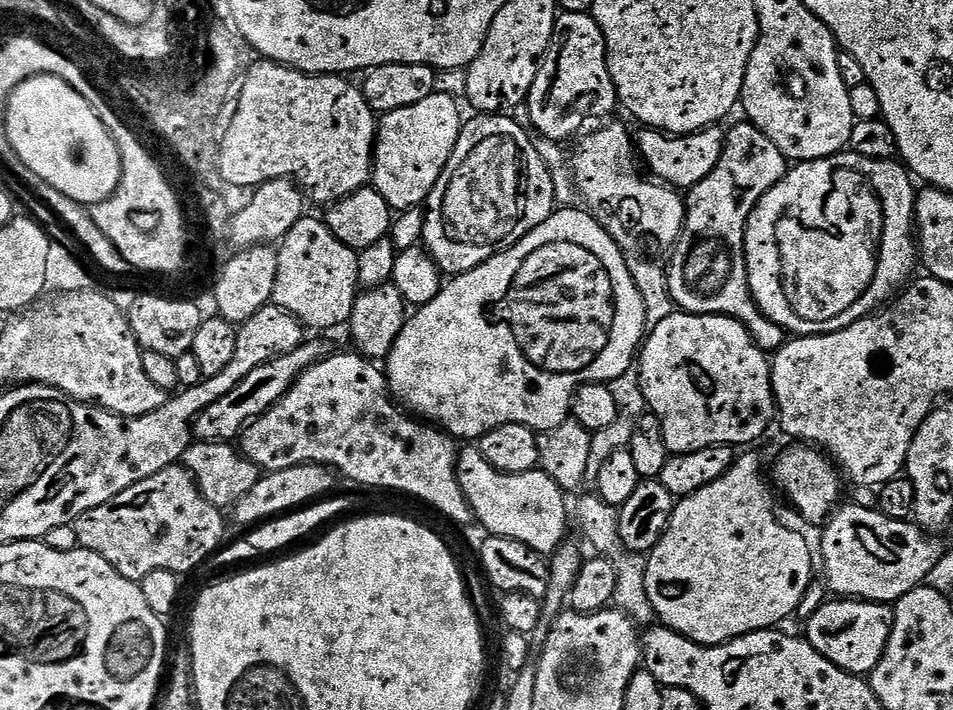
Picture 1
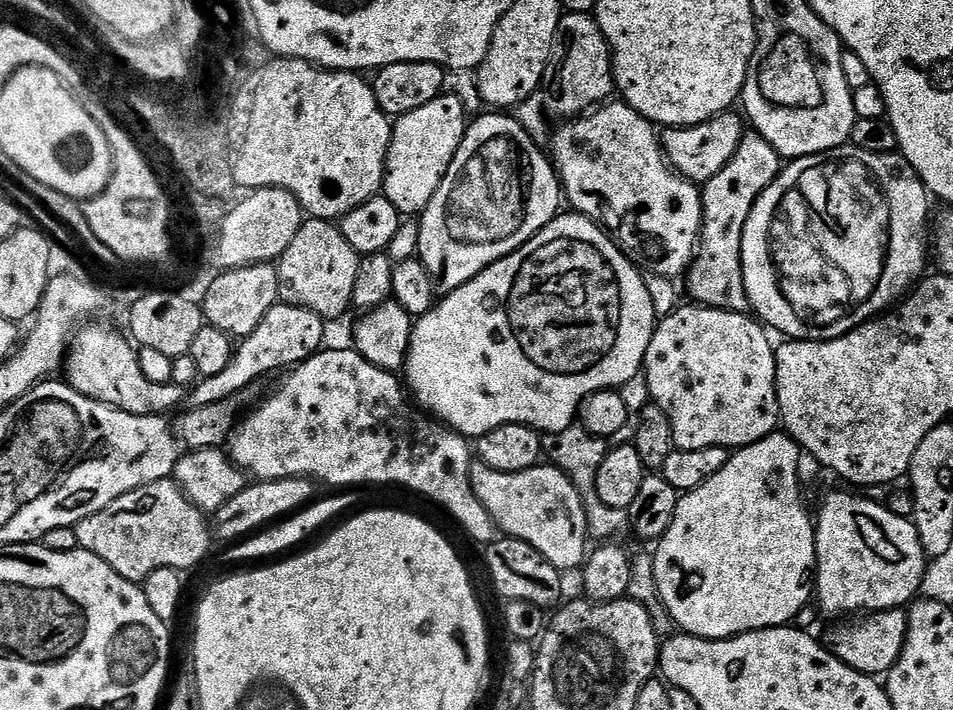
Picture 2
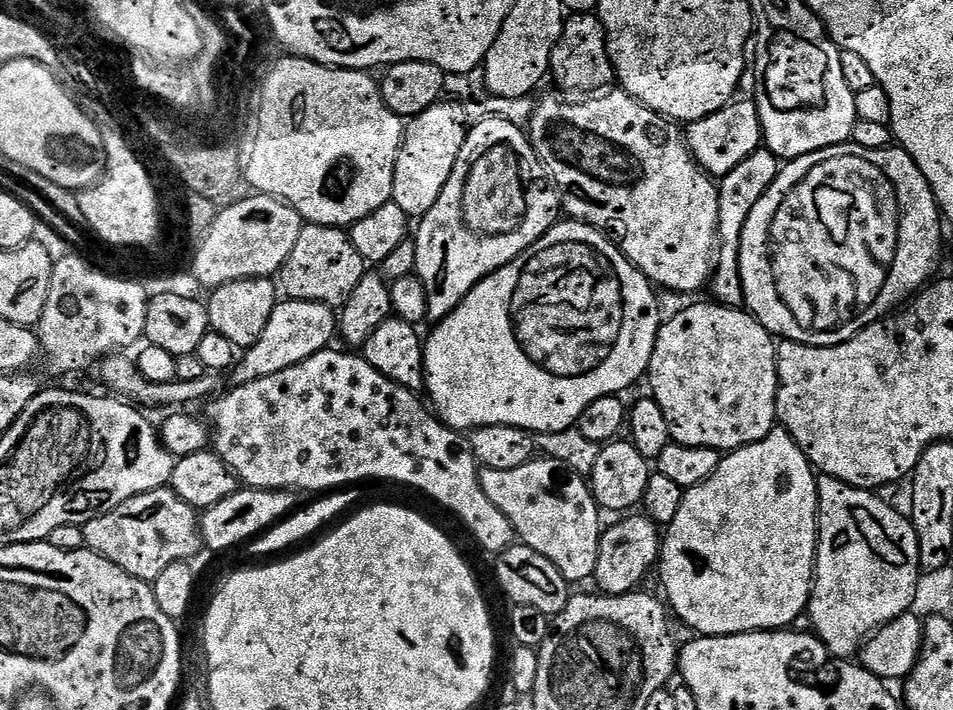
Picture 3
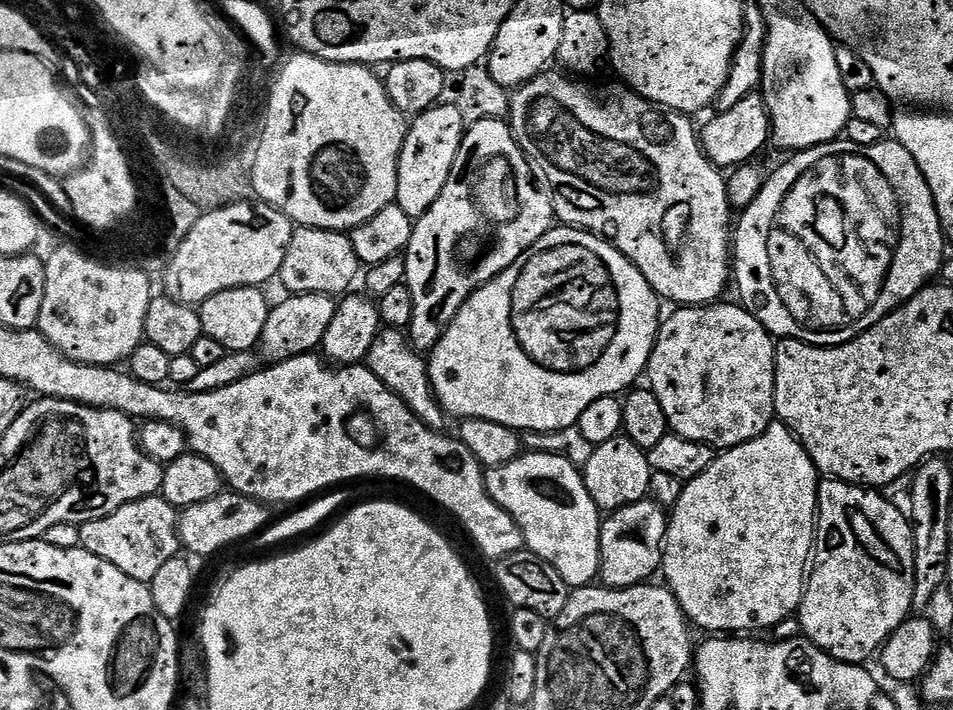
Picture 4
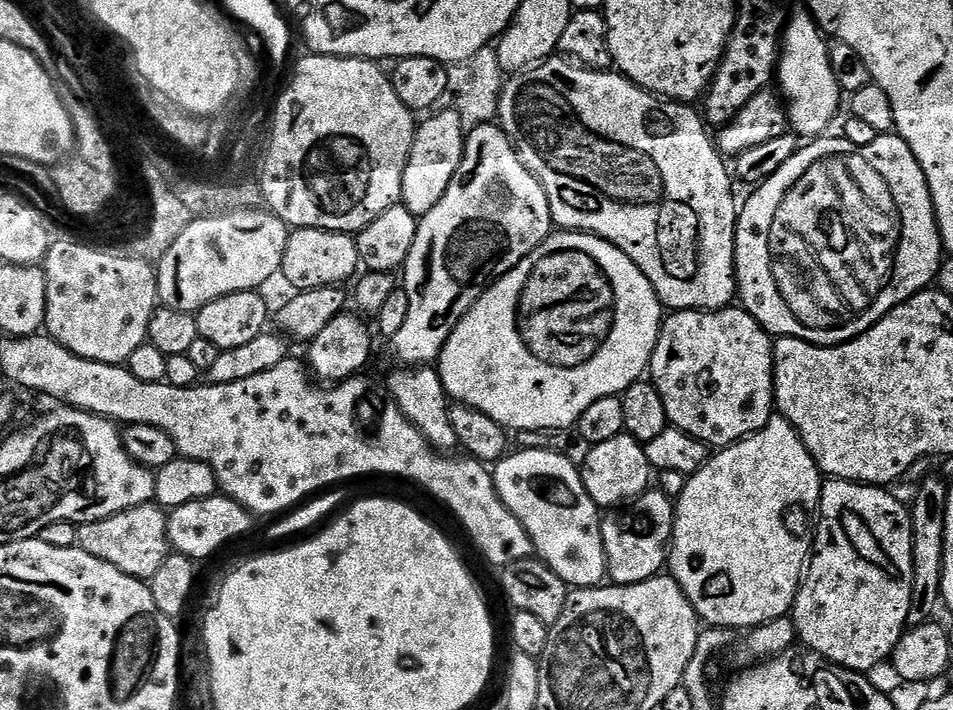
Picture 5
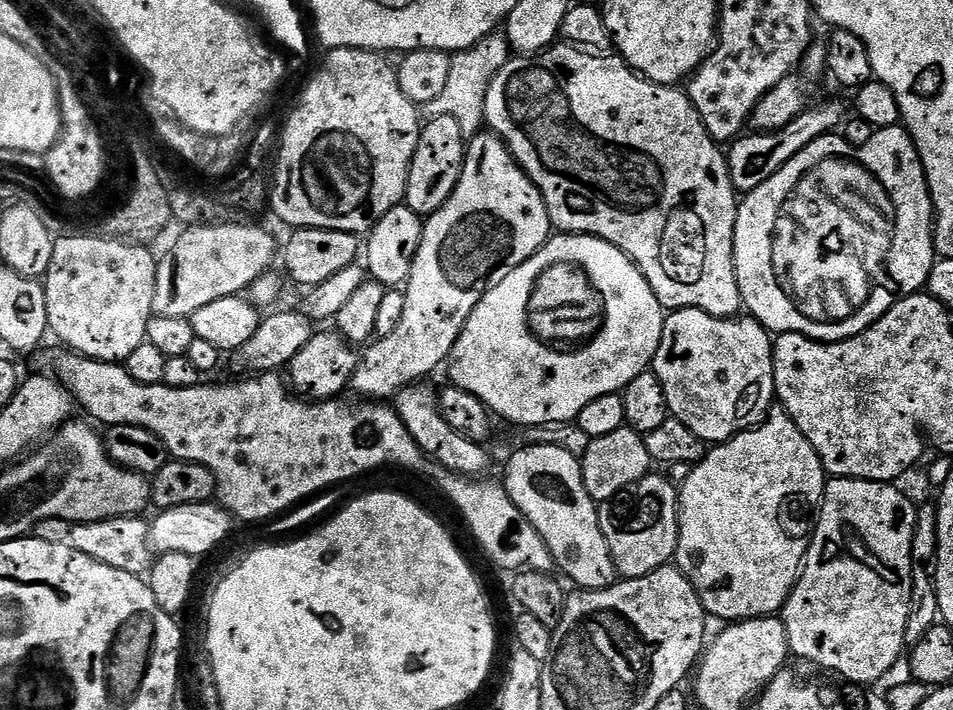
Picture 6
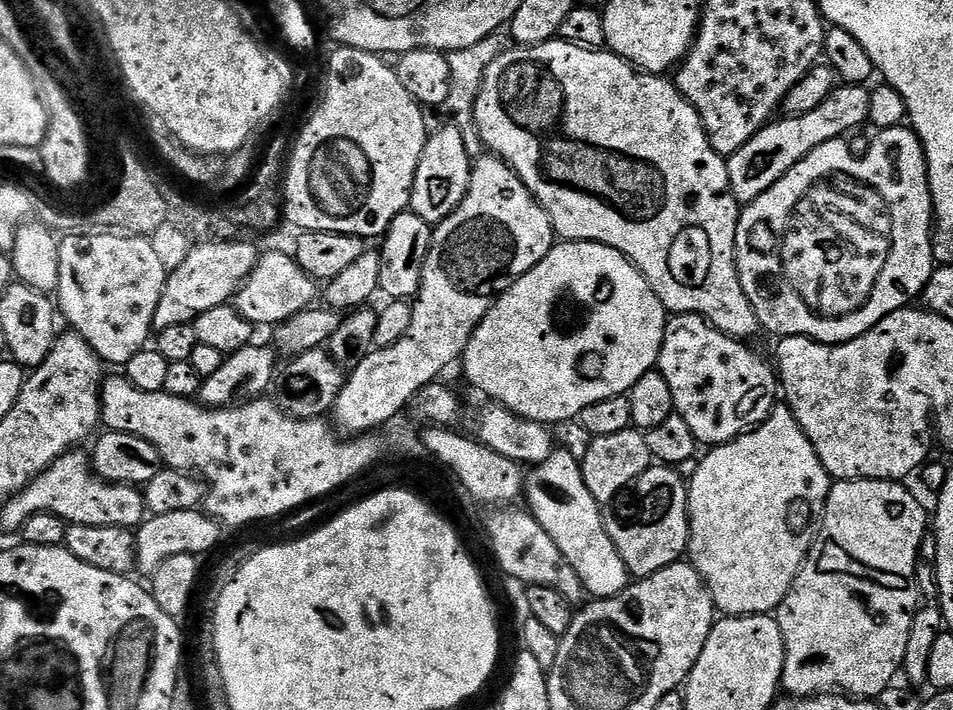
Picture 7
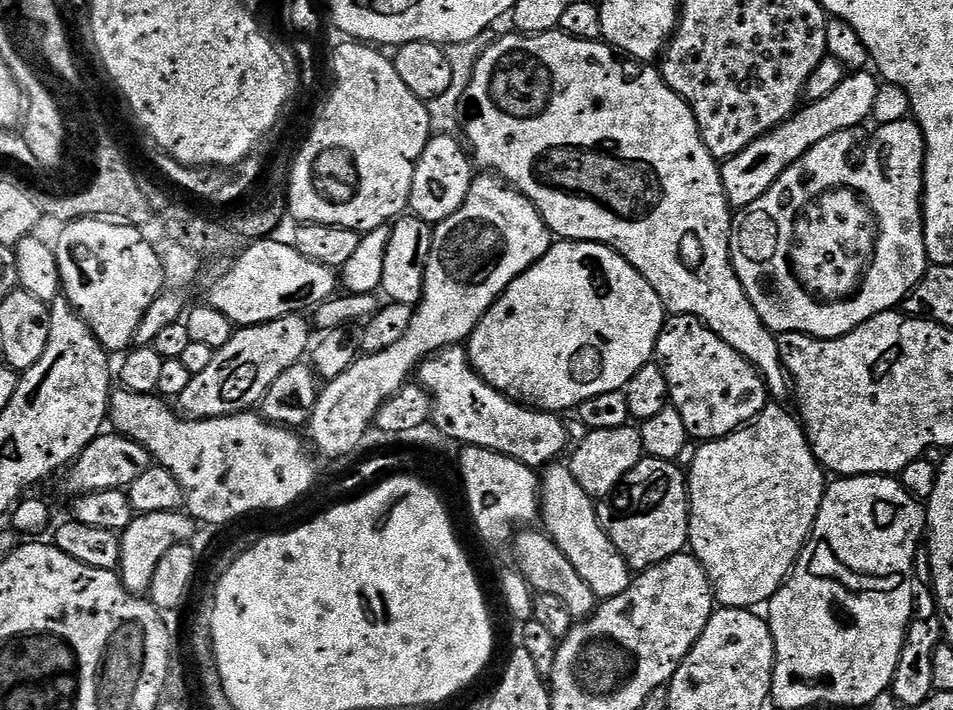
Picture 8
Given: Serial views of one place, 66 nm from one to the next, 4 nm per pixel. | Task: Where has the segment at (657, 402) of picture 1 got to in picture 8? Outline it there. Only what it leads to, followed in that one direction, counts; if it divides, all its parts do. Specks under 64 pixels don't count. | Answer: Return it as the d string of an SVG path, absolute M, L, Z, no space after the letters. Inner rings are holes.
M673 315L665 319L654 360L666 374L671 407L682 414L693 441L720 440L751 424L770 403L760 373L694 316Z

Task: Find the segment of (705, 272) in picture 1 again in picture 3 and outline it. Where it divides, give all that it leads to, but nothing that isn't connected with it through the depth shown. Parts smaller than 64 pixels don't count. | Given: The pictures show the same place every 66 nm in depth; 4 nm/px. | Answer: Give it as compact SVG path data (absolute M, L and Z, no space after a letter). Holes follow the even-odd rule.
M762 146L754 154L750 154L750 158L746 158L744 162L738 162L738 166L734 166L734 170L730 170L730 174L726 174L718 184L720 190L720 209L718 210L718 255L714 260L714 271L710 277L710 289L717 301L721 304L727 304L730 308L741 307L744 303L744 291L742 290L742 278L740 277L740 235L746 226L746 218L750 218L750 210L754 210L754 206L758 202L758 198L762 198L762 194L766 194L766 190L775 182L776 176L780 173L782 167L781 161L767 147Z

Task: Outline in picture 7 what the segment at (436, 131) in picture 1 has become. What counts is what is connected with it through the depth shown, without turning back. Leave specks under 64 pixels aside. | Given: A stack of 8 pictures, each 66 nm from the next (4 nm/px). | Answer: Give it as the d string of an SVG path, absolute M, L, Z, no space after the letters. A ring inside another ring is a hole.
M455 126L440 128L429 135L426 146L422 150L422 158L418 162L418 170L414 174L412 202L410 211L418 214L427 224L433 226L449 216L462 202L468 189L472 173L473 157L470 148L463 140L463 131Z

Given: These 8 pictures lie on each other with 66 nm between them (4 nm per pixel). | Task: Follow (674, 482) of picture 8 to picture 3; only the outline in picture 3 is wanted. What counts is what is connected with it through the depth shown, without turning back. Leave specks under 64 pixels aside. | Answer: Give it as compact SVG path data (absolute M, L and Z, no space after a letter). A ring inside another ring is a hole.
M628 514L617 524L612 524L603 529L598 546L598 566L594 584L606 596L621 596L627 592L637 591L648 571L653 571L660 555L662 543L661 529L643 514Z

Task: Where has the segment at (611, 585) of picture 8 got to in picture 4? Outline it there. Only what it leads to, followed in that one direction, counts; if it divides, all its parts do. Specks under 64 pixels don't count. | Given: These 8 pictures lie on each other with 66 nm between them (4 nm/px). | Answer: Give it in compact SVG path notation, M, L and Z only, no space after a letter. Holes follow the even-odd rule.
M525 451L506 466L484 473L486 490L522 530L524 548L545 560L568 583L569 589L589 587L600 574L602 510L590 498L579 467L552 452Z

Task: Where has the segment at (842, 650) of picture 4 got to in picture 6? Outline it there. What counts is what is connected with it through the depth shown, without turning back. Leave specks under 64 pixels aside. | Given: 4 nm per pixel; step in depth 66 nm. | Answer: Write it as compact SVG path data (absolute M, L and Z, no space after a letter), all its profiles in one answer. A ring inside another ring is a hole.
M832 478L825 483L824 499L820 506L818 519L814 525L812 540L808 544L808 555L804 558L804 566L800 570L800 578L797 580L794 590L788 595L788 601L782 609L782 619L786 626L786 638L788 639L788 651L793 657L800 660L809 660L828 672L837 672L845 676L848 684L861 686L876 686L880 679L895 666L900 660L900 655L905 655L906 622L910 618L910 606L912 605L912 543L914 542L914 530L916 529L917 505L911 504L902 493L896 489L892 482L878 480L846 480Z

